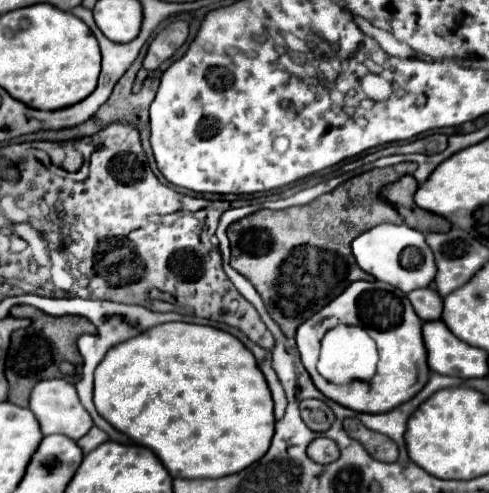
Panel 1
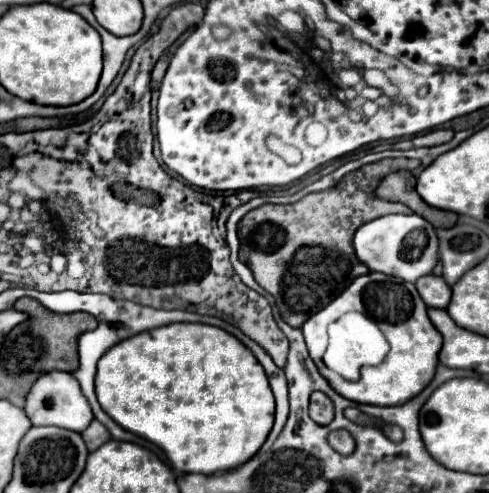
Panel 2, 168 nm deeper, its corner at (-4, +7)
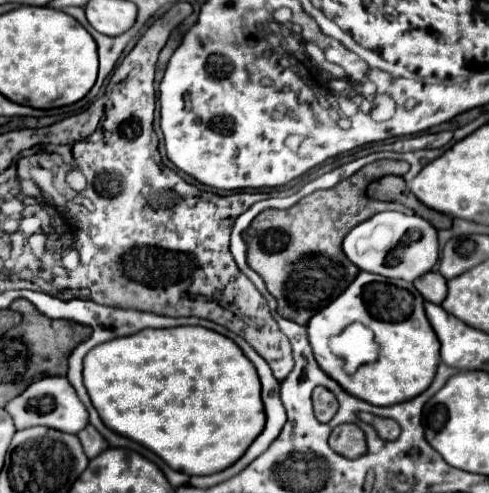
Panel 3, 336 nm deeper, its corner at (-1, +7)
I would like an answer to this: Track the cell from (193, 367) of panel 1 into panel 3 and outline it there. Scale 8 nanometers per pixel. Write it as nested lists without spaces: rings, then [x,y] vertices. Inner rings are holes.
[[[205,327],[143,329],[141,333],[97,345],[85,357],[83,383],[101,421],[111,431],[141,443],[157,453],[173,471],[185,475],[213,475],[231,467],[265,425],[255,367],[229,337]]]

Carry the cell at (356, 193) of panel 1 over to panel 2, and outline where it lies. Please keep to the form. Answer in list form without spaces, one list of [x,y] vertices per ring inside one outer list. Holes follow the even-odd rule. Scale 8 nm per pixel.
[[[382,159],[378,163],[364,165],[356,169],[356,173],[348,173],[338,185],[326,191],[318,191],[312,195],[302,197],[296,203],[290,205],[274,205],[266,203],[250,213],[244,215],[244,219],[238,225],[238,239],[240,239],[240,261],[246,263],[258,285],[266,289],[280,309],[282,319],[292,327],[302,327],[302,323],[308,319],[308,313],[304,317],[292,317],[292,309],[284,305],[284,297],[280,297],[280,273],[284,273],[284,265],[300,253],[300,249],[316,249],[316,257],[328,265],[324,273],[328,273],[328,281],[324,281],[324,289],[320,289],[320,297],[324,301],[334,301],[336,295],[340,295],[356,277],[368,275],[368,267],[358,261],[352,245],[352,237],[356,229],[372,219],[378,219],[388,213],[412,213],[402,203],[388,203],[376,197],[376,187],[388,173],[400,171],[400,169],[416,169],[420,165],[418,159]]]

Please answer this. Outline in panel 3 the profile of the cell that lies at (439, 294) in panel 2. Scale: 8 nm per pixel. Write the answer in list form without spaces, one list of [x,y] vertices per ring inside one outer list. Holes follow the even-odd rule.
[[[429,271],[421,277],[417,277],[413,281],[415,289],[431,303],[443,303],[443,299],[447,297],[447,279],[441,277],[441,273],[435,273],[435,271]]]

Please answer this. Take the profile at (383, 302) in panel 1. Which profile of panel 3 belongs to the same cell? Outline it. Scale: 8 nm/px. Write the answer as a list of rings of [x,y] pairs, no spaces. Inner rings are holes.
[[[361,271],[355,281],[321,313],[309,321],[309,343],[317,357],[321,369],[335,379],[347,393],[373,403],[373,405],[395,405],[405,399],[413,399],[413,395],[423,393],[437,371],[439,365],[439,341],[425,319],[423,297],[417,289],[399,279],[387,279],[369,271]],[[351,323],[363,323],[375,333],[375,343],[379,347],[379,357],[373,363],[361,365],[353,375],[343,369],[343,359],[333,355],[329,349],[329,339],[339,335]]]

